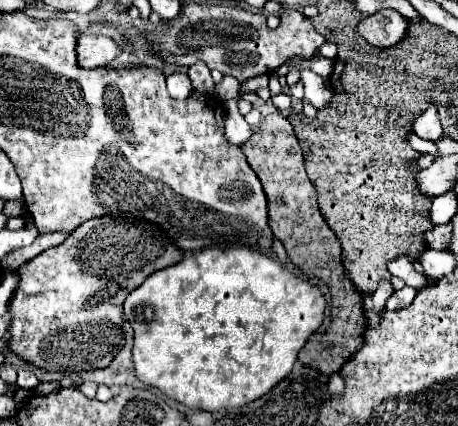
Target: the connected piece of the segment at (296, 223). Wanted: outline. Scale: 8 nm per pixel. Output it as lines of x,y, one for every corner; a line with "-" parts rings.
279,112
269,114
261,122
259,130
241,146
241,150
247,156
249,166
259,176
259,180
263,184
263,190
267,194
269,224
271,224
273,234
283,242
291,262
299,268
299,272
307,280
319,280
319,282
327,284
327,288
329,288
329,294
331,294
331,324
329,324
329,330
325,334
313,334
303,349
301,349
301,352
299,352
299,360
303,364
315,366
317,370
321,370
323,374
329,376
329,374
337,372
347,362
347,358
353,356
361,348
361,344
363,344
363,334
365,334
365,328
367,328
365,326
365,314
363,314
363,298
357,292
357,288
353,286
353,282
347,278
343,262
341,262
341,244
339,244
337,236
327,226
325,218
321,216
321,212
317,208
317,192
315,192
311,180
307,178
305,166
303,166
305,158
303,158
303,152
301,152
301,146
299,146
299,140
295,136
295,130
293,130
291,122
285,116
281,116

